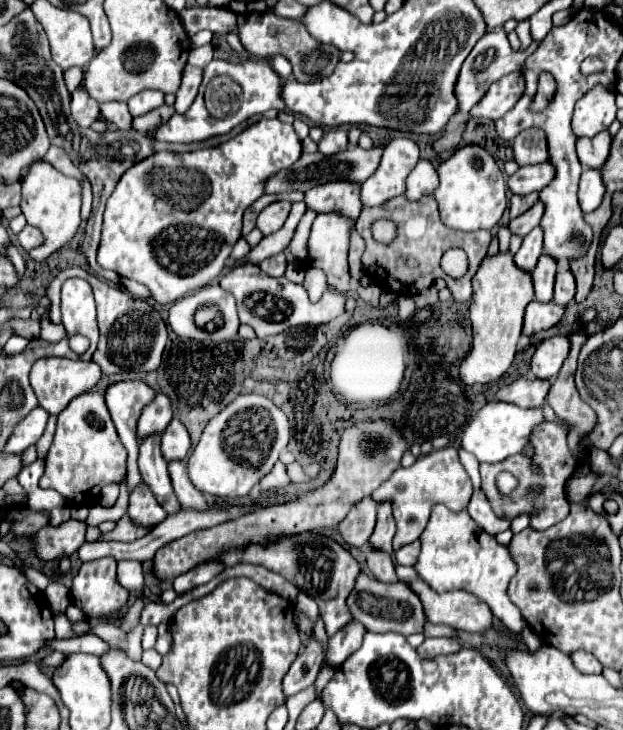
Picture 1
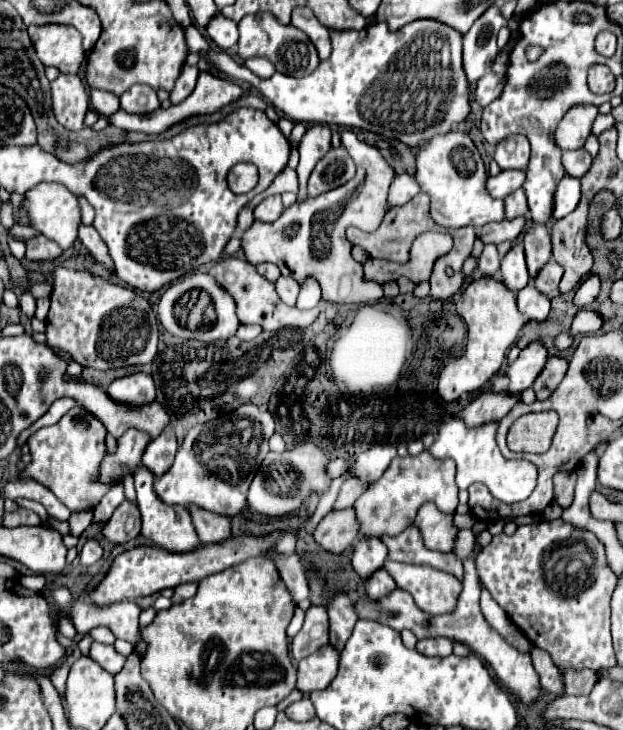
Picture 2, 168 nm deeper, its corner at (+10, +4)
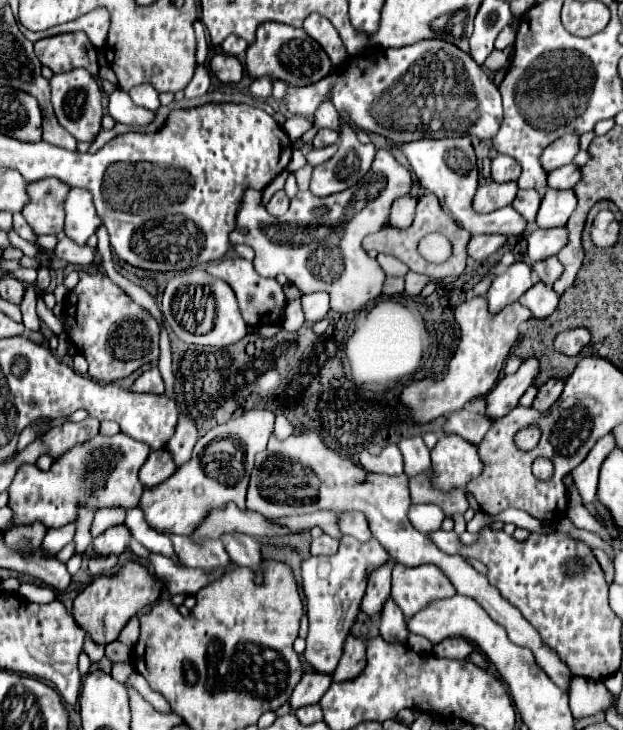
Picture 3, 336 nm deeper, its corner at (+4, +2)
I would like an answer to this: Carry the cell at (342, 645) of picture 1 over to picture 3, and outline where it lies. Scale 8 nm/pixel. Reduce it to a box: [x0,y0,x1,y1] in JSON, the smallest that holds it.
[288,671,332,711]

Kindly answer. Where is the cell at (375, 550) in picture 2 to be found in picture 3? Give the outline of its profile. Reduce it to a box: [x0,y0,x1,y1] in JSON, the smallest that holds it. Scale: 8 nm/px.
[362,563,394,619]

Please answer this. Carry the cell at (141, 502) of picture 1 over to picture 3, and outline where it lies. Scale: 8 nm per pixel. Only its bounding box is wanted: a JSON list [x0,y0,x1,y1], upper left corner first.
[92,525,130,557]

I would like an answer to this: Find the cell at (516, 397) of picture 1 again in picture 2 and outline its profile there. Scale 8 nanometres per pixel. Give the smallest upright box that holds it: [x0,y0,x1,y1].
[458,391,520,427]

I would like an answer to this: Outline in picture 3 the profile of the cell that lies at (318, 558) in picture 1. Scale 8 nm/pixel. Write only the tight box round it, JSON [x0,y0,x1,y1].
[332,635,366,681]

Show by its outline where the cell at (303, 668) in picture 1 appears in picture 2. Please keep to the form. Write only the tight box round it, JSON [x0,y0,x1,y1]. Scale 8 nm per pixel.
[292,605,328,661]

